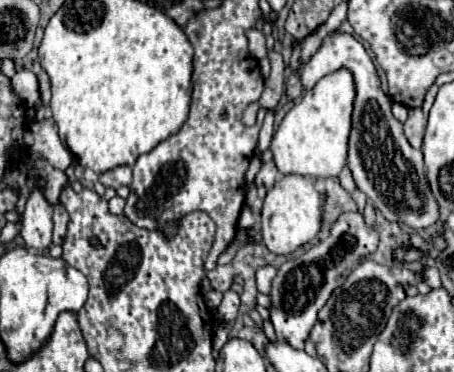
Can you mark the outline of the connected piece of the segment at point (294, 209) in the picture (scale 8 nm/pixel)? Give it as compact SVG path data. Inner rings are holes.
M283 176L275 182L273 190L267 192L261 214L261 240L273 254L291 254L305 242L313 240L321 230L323 206L321 194L315 190L313 180L305 176Z

